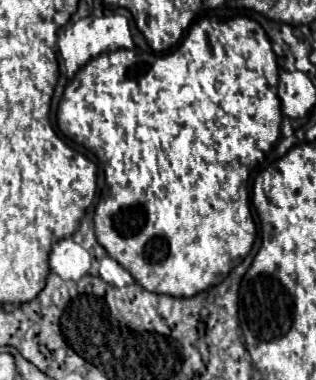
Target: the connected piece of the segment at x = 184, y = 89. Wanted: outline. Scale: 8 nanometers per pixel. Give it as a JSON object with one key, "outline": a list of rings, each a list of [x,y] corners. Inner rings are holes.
{"outline":[[[235,16],[227,20],[201,18],[189,28],[181,46],[173,52],[167,52],[165,56],[145,54],[141,50],[115,50],[115,52],[101,54],[91,62],[87,62],[87,66],[83,66],[75,74],[75,78],[67,84],[57,108],[57,126],[67,138],[89,148],[99,158],[105,170],[107,188],[111,192],[111,198],[101,200],[95,208],[93,218],[95,218],[97,240],[107,250],[107,254],[115,258],[123,268],[127,268],[135,278],[135,282],[139,282],[145,290],[155,294],[183,296],[183,298],[195,296],[197,292],[219,284],[231,272],[235,262],[239,262],[249,254],[255,240],[255,224],[249,210],[247,190],[243,186],[249,178],[249,166],[255,166],[259,164],[259,160],[263,160],[263,152],[259,152],[257,146],[267,146],[269,150],[281,136],[283,114],[279,110],[277,84],[279,84],[279,68],[277,68],[277,56],[271,50],[271,42],[265,30],[247,16]]]}

